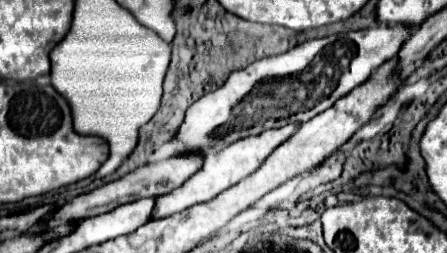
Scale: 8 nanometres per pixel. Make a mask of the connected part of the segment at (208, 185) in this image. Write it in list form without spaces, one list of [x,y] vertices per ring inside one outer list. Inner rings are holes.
[[[288,124],[288,126],[278,128],[278,130],[266,130],[260,136],[242,138],[242,140],[226,146],[220,152],[206,154],[204,166],[200,168],[200,172],[192,174],[192,180],[186,180],[180,188],[176,188],[176,192],[170,192],[170,194],[156,198],[156,206],[152,210],[150,220],[158,220],[162,216],[172,216],[176,212],[184,212],[184,208],[190,208],[192,204],[202,204],[204,200],[212,200],[212,196],[218,196],[220,192],[232,188],[240,180],[244,180],[246,176],[256,172],[256,168],[260,168],[260,164],[270,156],[270,152],[274,152],[284,140],[288,140],[292,136],[294,128],[296,128],[294,124]]]

